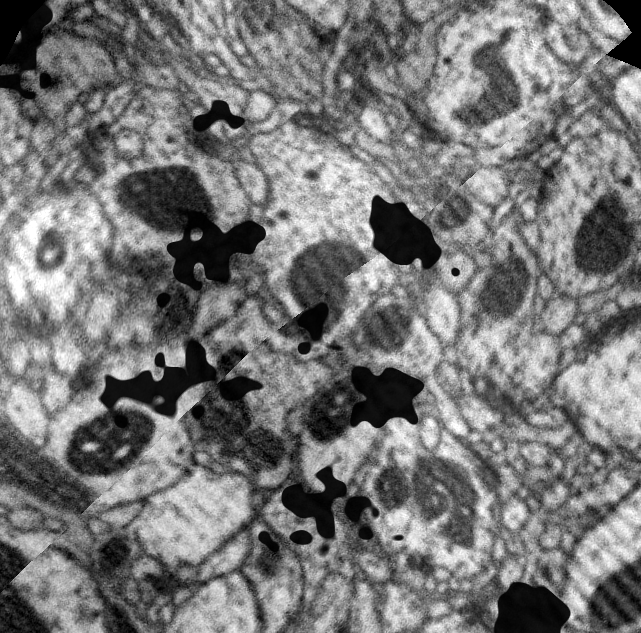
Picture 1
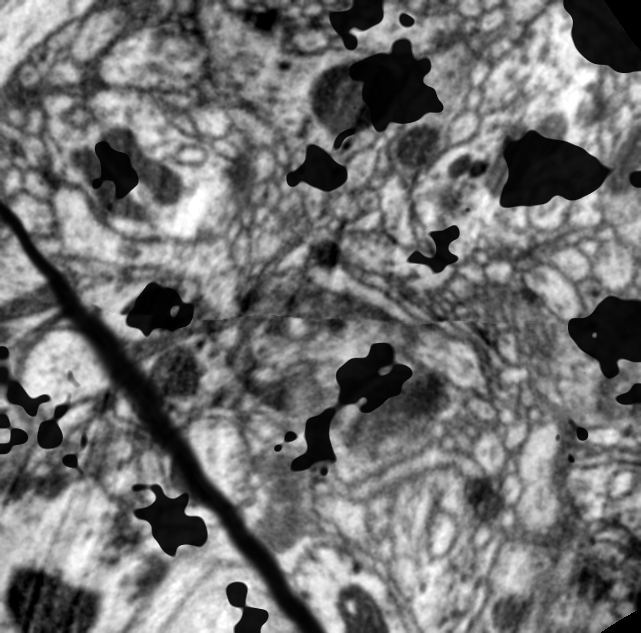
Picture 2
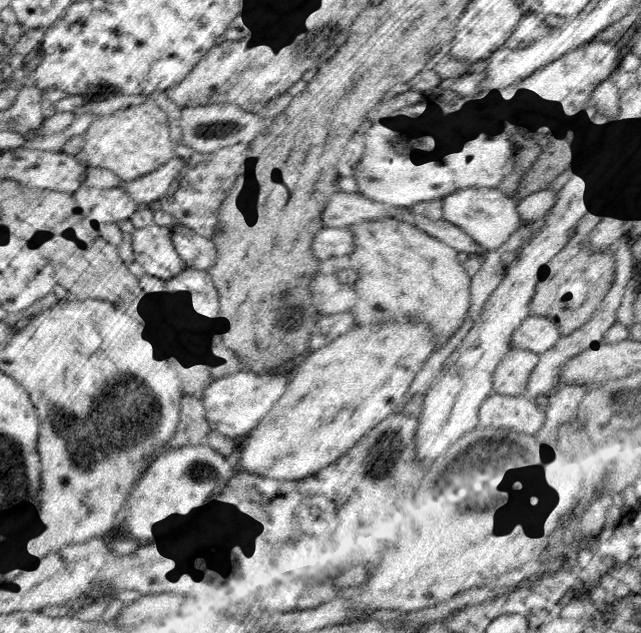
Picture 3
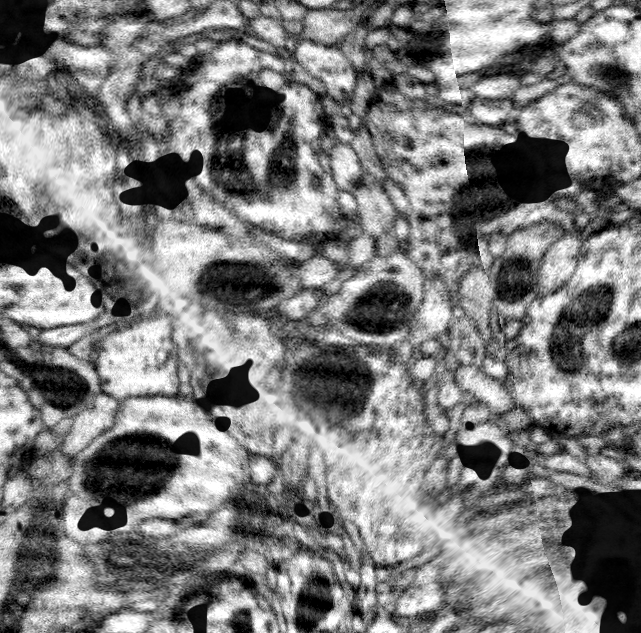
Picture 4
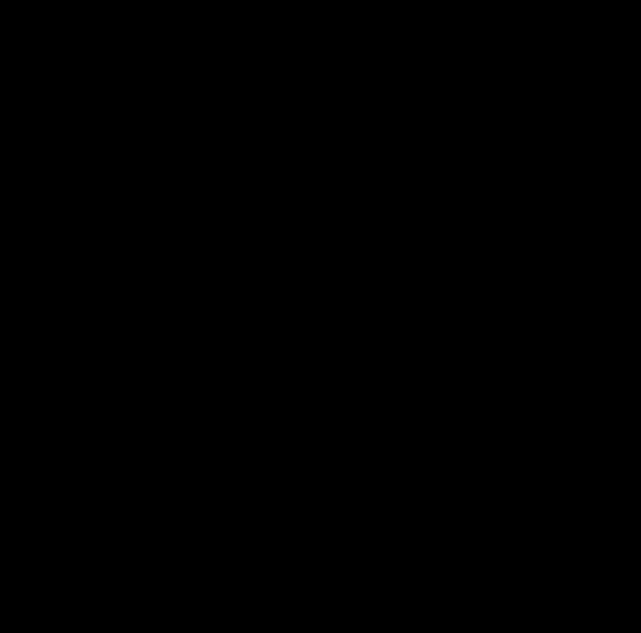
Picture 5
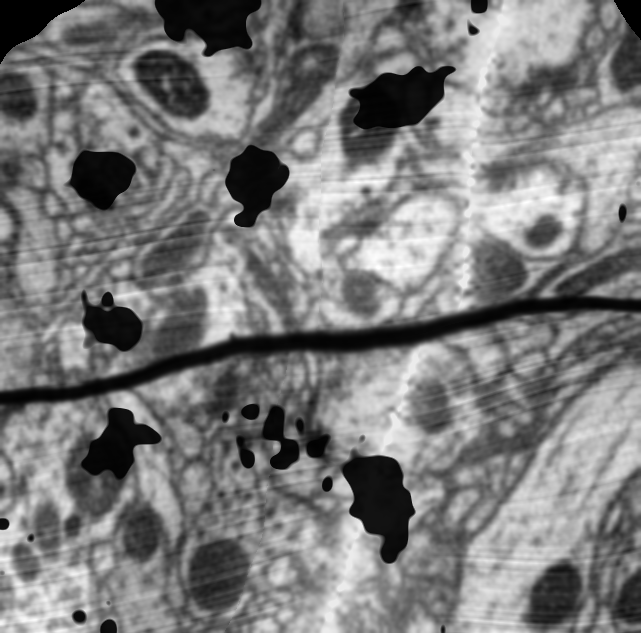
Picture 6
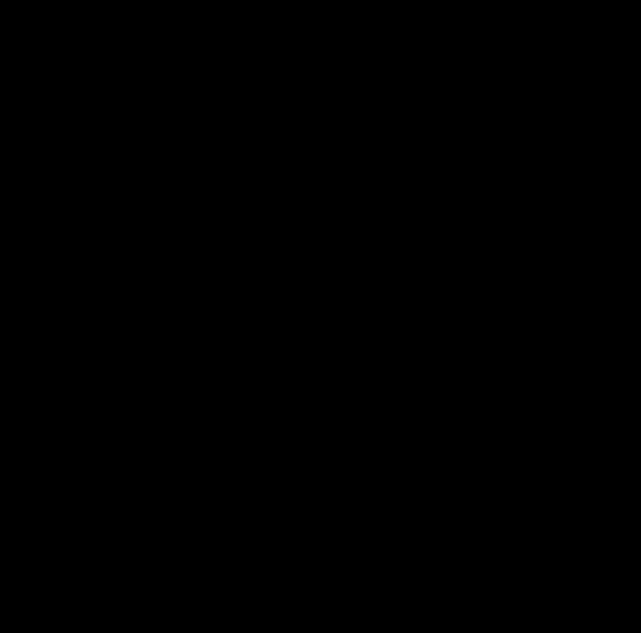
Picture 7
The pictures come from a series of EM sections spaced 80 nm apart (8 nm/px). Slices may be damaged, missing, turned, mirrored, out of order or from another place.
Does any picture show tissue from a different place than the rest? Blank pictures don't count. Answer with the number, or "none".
3

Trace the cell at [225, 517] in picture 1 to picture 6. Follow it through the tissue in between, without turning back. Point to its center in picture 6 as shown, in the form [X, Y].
[402, 252]

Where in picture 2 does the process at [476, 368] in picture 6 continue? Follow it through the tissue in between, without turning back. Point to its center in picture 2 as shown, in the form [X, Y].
[80, 230]

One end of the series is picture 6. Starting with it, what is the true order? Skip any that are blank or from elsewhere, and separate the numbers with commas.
6, 2, 4, 1

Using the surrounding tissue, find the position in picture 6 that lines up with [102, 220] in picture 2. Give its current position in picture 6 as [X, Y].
[458, 351]

